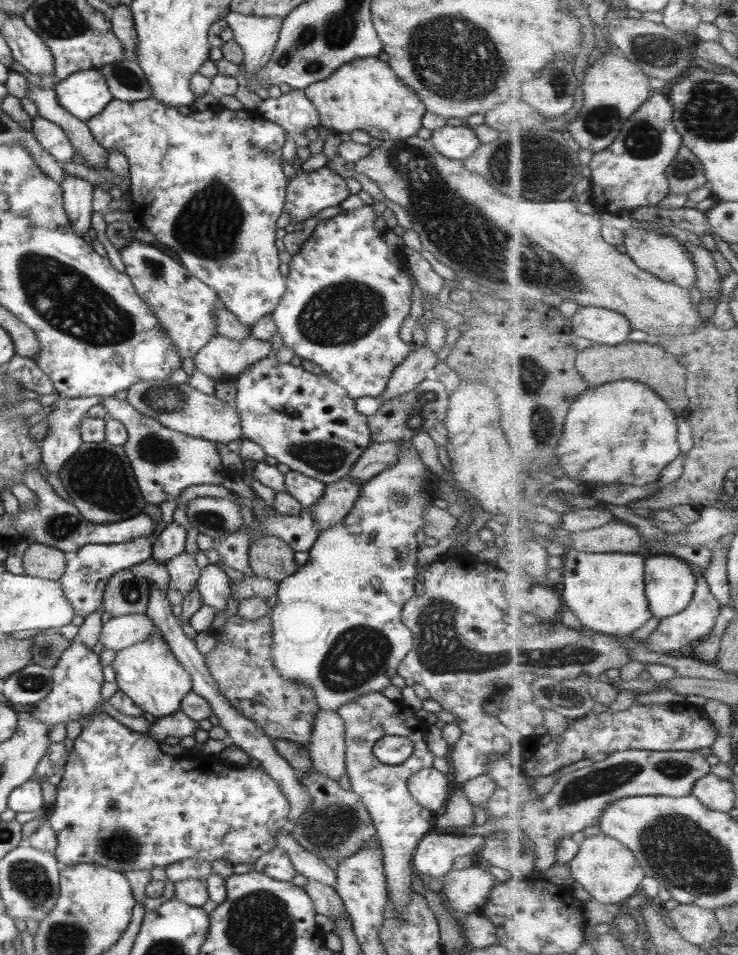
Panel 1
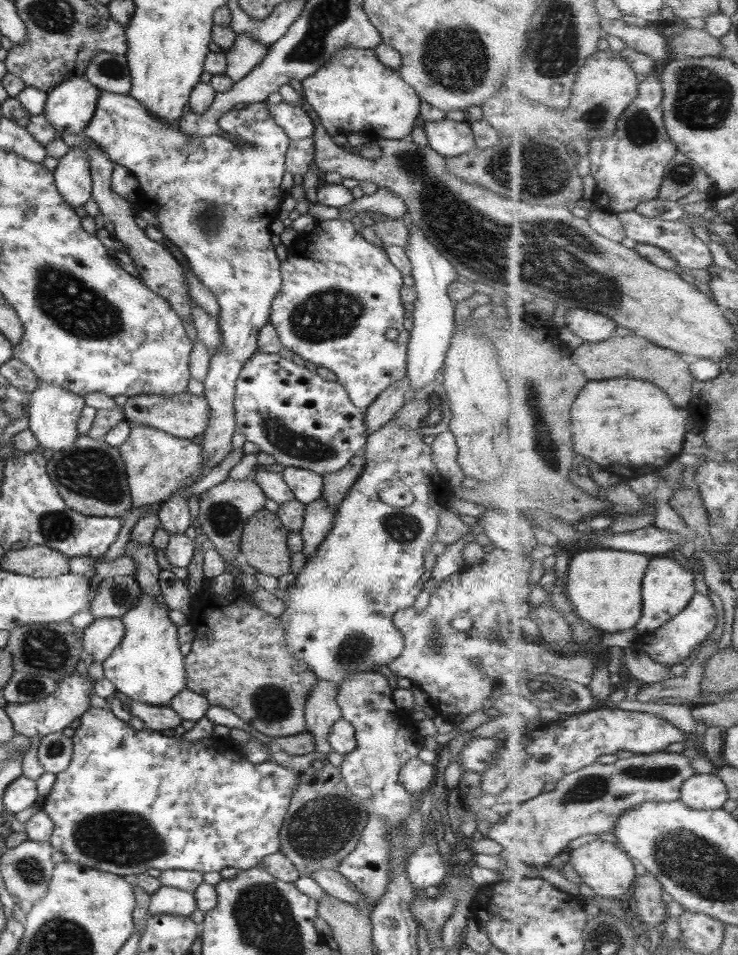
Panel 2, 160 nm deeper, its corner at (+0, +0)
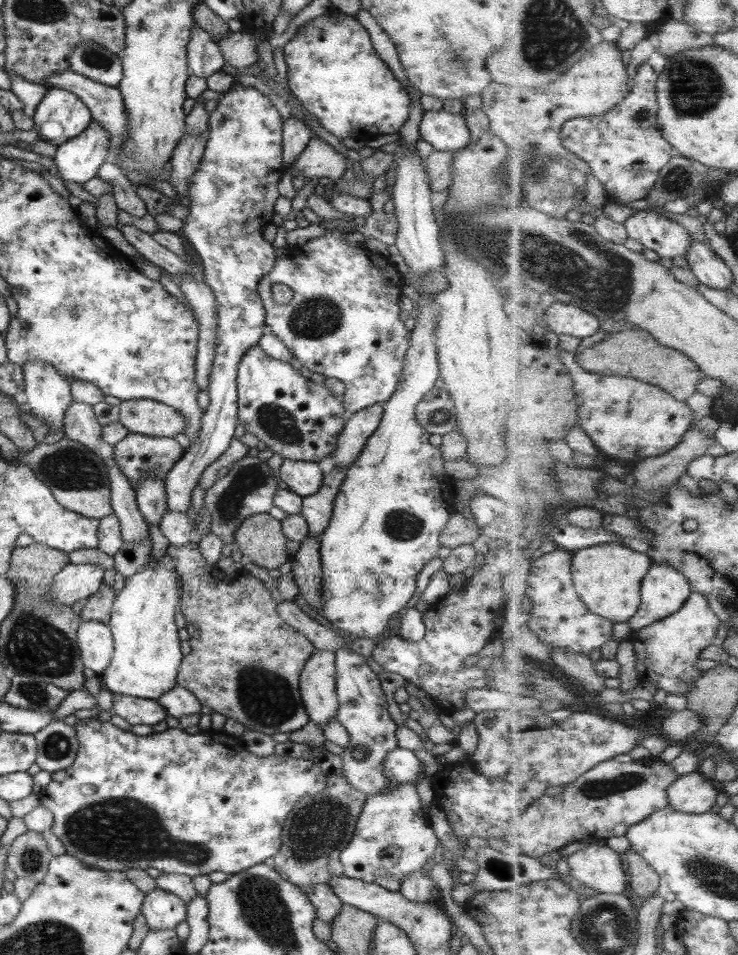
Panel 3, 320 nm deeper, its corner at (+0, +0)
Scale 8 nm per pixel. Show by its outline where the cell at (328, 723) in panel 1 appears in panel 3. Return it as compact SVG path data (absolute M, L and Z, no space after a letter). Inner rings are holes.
M313 650L313 654L305 660L299 672L298 691L307 714L308 721L321 725L333 716L335 716L338 708L336 698L336 683L335 683L335 656L329 650Z

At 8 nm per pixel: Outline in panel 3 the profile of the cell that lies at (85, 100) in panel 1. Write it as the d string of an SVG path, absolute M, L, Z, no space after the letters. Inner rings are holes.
M60 88L46 89L42 100L37 103L32 114L33 127L37 130L42 122L53 120L63 128L62 134L50 144L60 145L75 138L90 123L88 108L71 92Z

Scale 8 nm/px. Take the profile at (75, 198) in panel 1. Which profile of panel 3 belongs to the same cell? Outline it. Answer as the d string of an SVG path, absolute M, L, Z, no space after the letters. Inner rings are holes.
M93 119L75 138L62 142L55 150L53 164L59 178L83 186L96 177L108 156L110 134Z

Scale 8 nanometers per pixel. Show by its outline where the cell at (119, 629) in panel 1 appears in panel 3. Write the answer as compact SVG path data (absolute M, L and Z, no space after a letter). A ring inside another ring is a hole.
M97 620L82 621L76 640L83 667L102 674L113 657L113 640L107 624Z

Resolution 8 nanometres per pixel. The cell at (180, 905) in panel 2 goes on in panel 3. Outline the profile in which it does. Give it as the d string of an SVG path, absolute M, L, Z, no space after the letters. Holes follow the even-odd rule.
M155 888L144 895L140 914L148 930L174 929L185 918L186 904L177 896Z

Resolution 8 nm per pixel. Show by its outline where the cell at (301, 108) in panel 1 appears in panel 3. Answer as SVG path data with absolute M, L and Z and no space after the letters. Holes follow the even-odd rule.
M290 116L282 121L281 167L285 168L295 161L311 140L312 133L303 121Z

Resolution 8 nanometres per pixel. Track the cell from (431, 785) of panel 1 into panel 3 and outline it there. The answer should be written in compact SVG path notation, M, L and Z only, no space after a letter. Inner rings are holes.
M395 747L385 753L382 767L383 777L392 785L403 784L403 782L416 783L427 773L427 770L413 755L413 751L400 747Z

